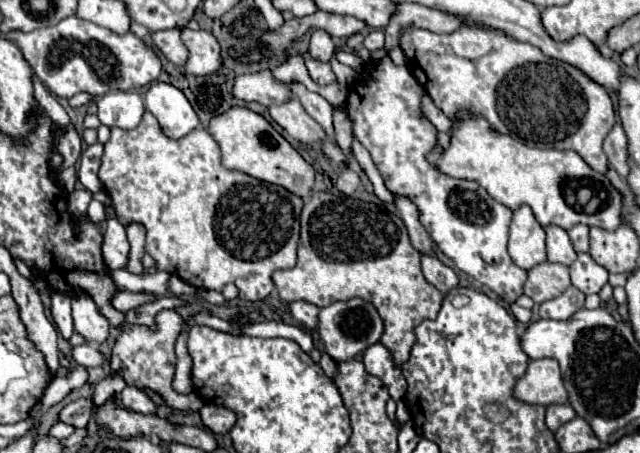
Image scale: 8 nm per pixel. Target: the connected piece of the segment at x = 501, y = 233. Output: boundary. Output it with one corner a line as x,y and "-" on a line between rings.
386,54
382,60
370,60
364,68
364,78
358,80
348,88
346,104
342,110
346,112
346,118
352,122
352,136
370,152
374,166
378,168
384,186
396,194
412,200
418,208
420,222
430,234
430,238
436,242
436,246
450,258
454,264
468,276
476,278
480,284
494,290
502,300
508,304
516,302
516,298
522,294
522,286
526,282
526,270
518,268
508,250
508,226
512,220
512,210
508,210
504,204
496,202
476,180
460,180
442,174
438,168
434,168
430,162
426,162
426,154
430,152
442,152
436,138
434,124
422,114
422,96
426,90
420,86
420,82
412,76
412,72
406,66
396,66
390,56

